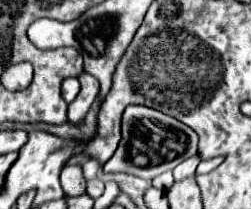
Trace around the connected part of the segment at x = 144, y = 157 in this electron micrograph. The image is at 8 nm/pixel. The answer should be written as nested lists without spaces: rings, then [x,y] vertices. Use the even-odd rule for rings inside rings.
[[[128,105],[122,115],[122,141],[104,169],[106,173],[128,173],[142,179],[154,179],[196,155],[196,149],[198,135],[188,125],[144,105]]]

